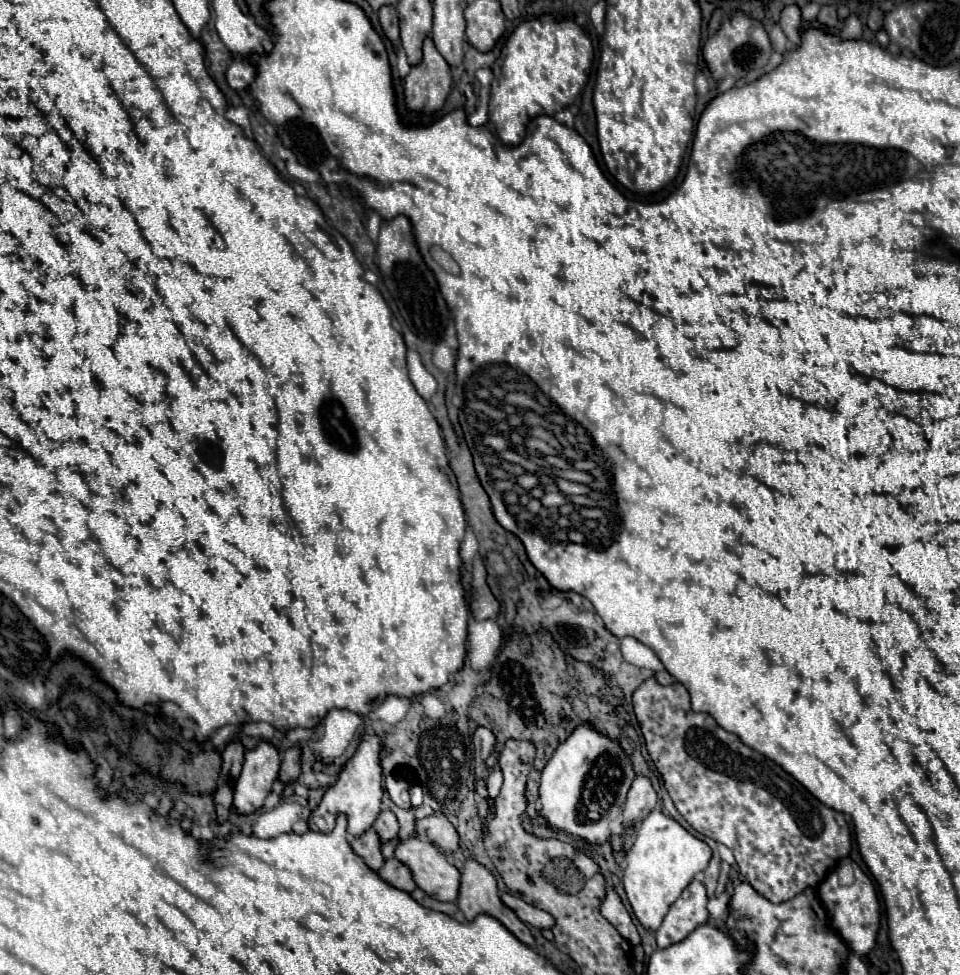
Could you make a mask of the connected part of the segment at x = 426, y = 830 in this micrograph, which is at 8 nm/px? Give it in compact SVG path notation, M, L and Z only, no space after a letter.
M437 814L417 820L417 834L429 838L433 844L437 844L441 850L447 852L453 852L459 844L459 836L453 824L445 816L437 816Z

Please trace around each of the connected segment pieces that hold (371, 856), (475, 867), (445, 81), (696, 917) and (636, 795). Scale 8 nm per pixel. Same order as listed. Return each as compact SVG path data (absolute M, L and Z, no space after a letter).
M369 828L367 832L363 832L361 836L351 836L349 838L351 848L365 860L365 864L371 870L379 870L383 866L383 856L381 856L381 838L377 836L377 832L373 832L373 828Z
M467 858L461 870L459 888L459 908L471 922L477 914L489 914L497 918L507 930L511 930L521 942L533 946L535 940L529 928L517 918L517 914L507 908L499 898L499 888L495 876L475 858Z
M427 38L423 44L423 60L419 66L413 66L405 78L403 96L405 106L411 112L435 114L443 108L445 98L451 90L451 68L443 56L435 50L433 40Z
M693 880L683 890L683 894L671 904L667 916L663 918L663 924L657 928L655 936L659 948L667 948L671 944L681 942L699 924L705 924L707 920L709 920L709 910L707 910L705 886L703 882Z
M637 776L627 794L623 824L633 826L637 820L643 820L655 808L655 804L657 804L657 792L653 788L653 782L647 776Z

